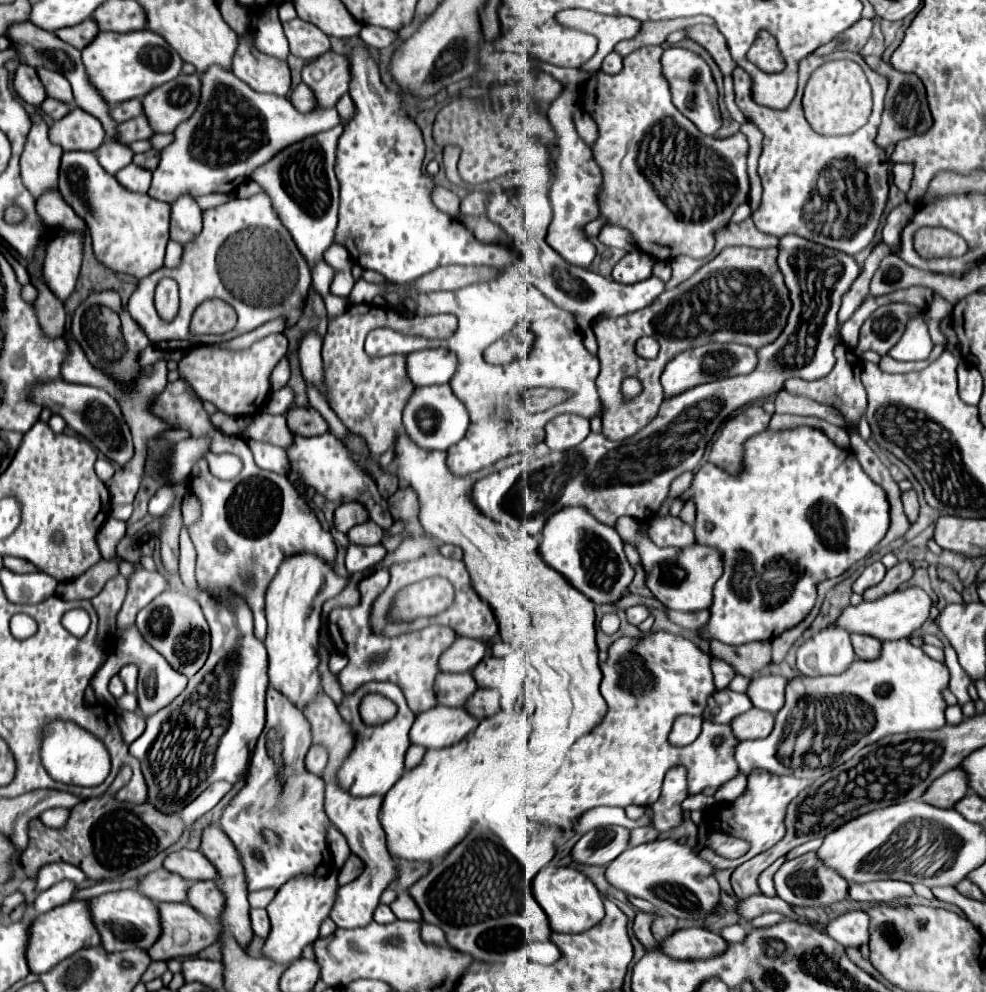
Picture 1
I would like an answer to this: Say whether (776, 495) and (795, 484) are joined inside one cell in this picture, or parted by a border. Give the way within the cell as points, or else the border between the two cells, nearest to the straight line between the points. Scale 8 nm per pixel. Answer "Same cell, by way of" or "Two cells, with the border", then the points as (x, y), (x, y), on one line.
Same cell, by way of (787, 492)

